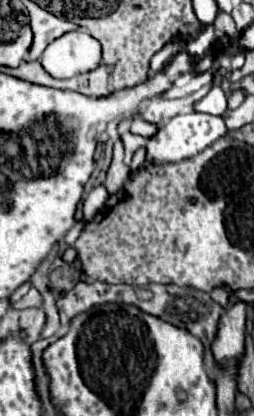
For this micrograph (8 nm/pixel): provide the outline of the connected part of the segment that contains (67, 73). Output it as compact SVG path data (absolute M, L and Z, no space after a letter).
M74 30L56 38L44 50L40 64L52 78L72 78L100 64L100 42L86 30Z

